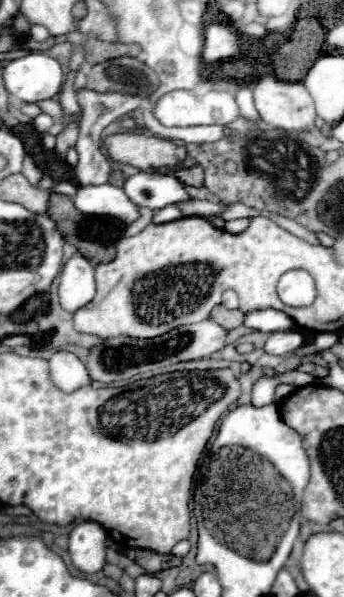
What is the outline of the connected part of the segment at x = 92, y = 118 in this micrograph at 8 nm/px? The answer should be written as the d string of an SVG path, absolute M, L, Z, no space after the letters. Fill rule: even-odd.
M90 89L78 91L78 103L82 107L80 133L78 133L78 141L76 141L78 165L74 169L74 177L76 177L78 185L102 185L102 183L108 181L110 171L112 171L112 163L100 151L100 133L114 119L134 111L142 101L146 101L146 97L134 97L134 95L122 95L122 93L96 93L96 91L90 91Z

